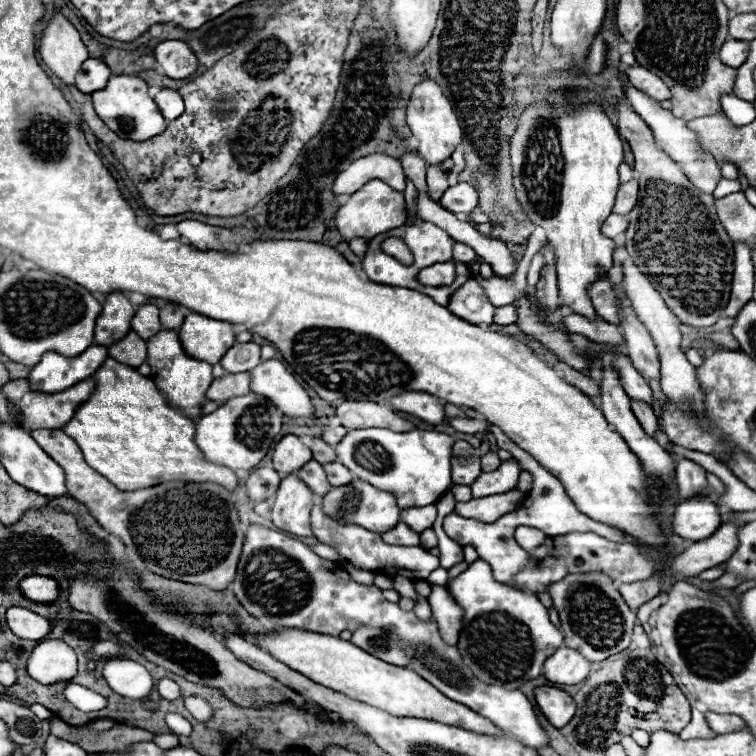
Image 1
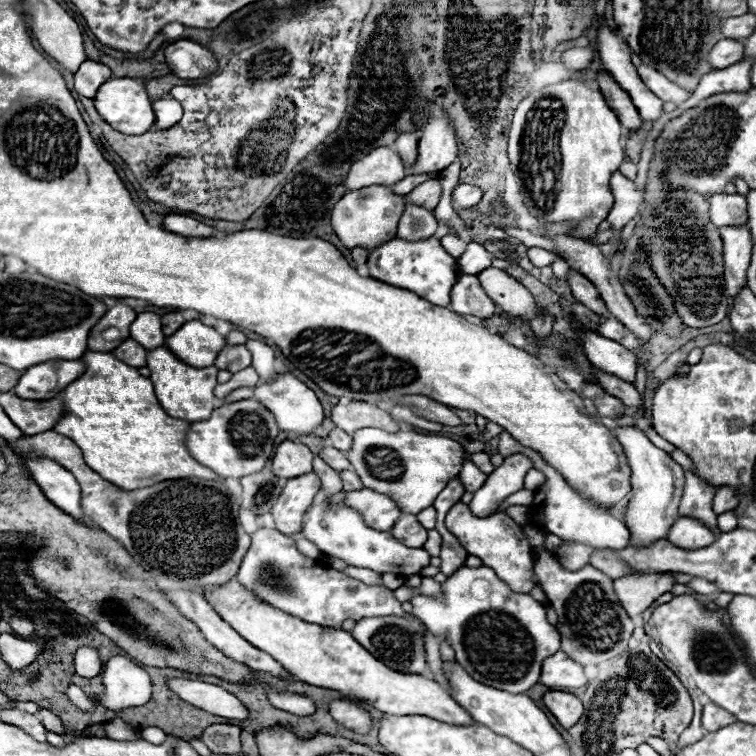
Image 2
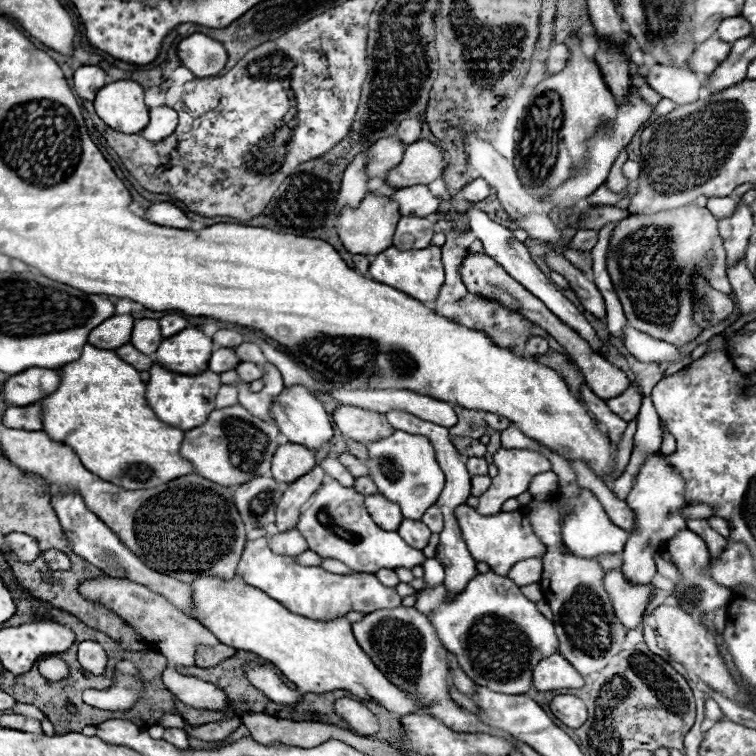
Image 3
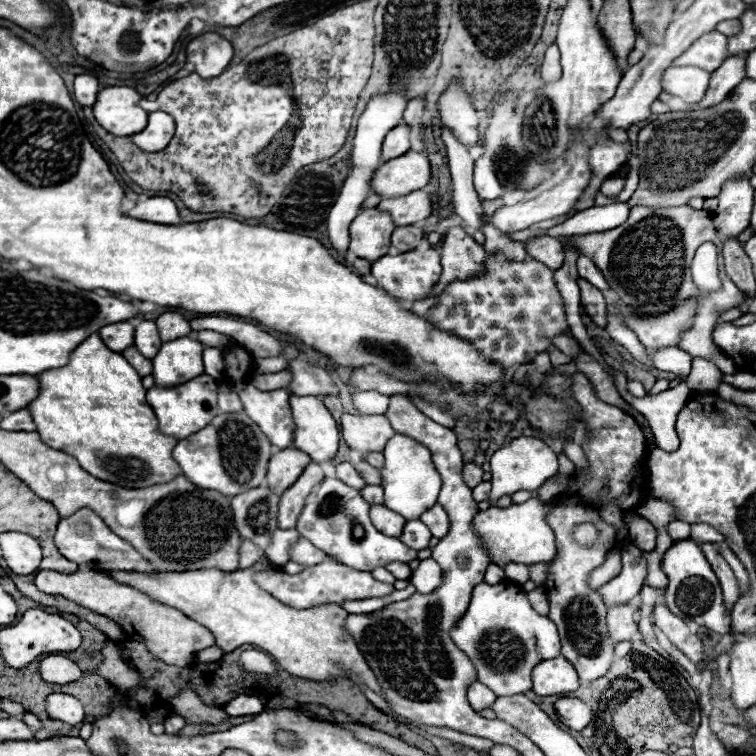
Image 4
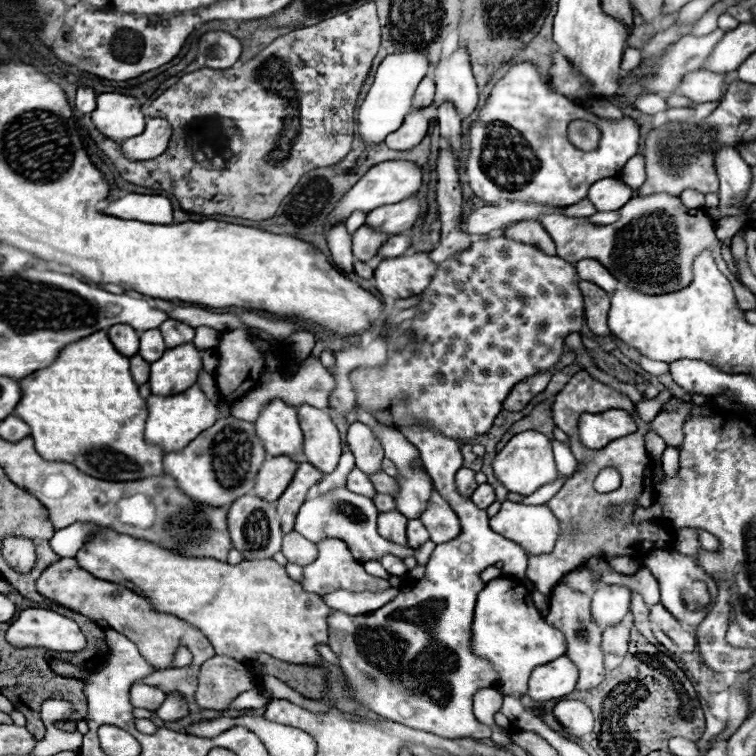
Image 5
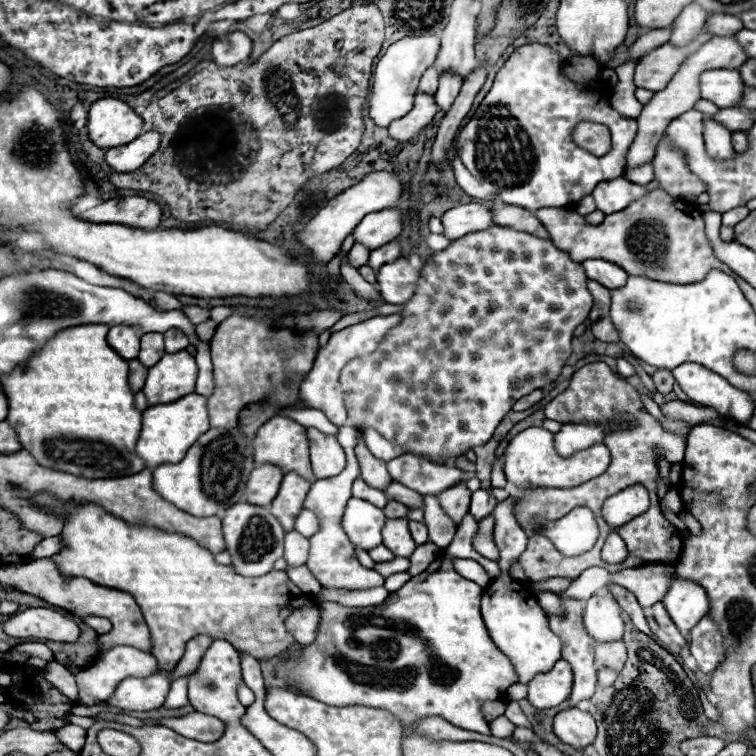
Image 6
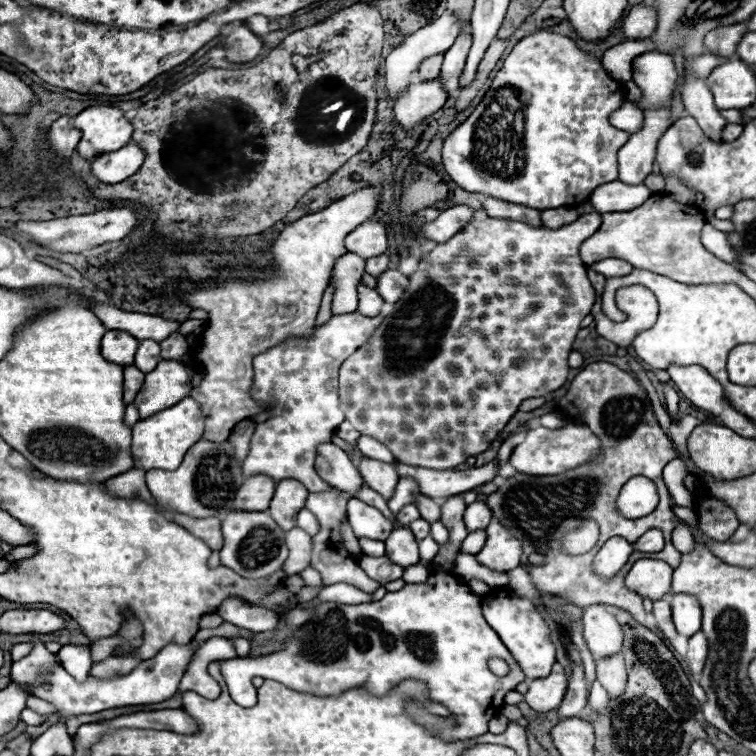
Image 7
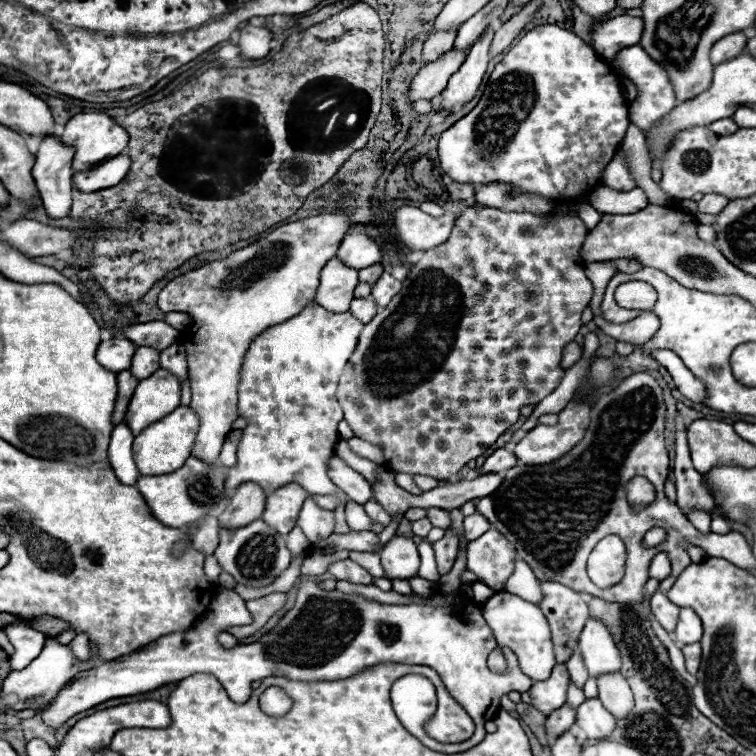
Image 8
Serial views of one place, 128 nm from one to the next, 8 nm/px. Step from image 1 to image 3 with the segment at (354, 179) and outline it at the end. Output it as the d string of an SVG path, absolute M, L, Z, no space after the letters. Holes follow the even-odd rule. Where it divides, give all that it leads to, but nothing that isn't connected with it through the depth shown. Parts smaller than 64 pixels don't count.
M380 138L368 154L368 164L366 164L366 176L368 178L382 178L386 180L388 170L398 166L400 158L404 156L404 144L398 142L396 138Z

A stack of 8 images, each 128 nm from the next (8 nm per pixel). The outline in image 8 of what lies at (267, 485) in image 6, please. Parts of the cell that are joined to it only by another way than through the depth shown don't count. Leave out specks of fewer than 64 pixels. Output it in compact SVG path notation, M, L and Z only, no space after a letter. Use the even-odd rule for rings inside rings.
M244 482L238 486L236 494L230 498L228 508L220 516L222 528L240 528L262 516L266 508L266 492L254 482Z

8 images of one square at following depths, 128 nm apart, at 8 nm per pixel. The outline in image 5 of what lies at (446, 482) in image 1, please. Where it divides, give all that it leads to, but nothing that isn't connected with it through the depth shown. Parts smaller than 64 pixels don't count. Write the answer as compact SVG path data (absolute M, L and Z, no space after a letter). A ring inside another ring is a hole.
M357 408L356 414L357 421L372 426L372 428L380 428L380 430L378 430L378 438L380 438L380 442L382 442L382 448L384 448L384 452L386 452L386 458L390 458L390 460L396 464L396 470L398 470L396 482L398 482L398 486L400 486L398 494L394 496L394 500L396 500L396 510L398 510L400 514L404 514L408 520L420 518L420 514L422 514L422 512L426 510L426 506L428 506L428 498L430 498L434 486L432 486L432 480L430 480L428 472L422 468L418 448L416 448L414 444L410 444L410 442L404 438L404 434L400 434L398 430L378 426L378 424L374 422L374 418L363 410Z

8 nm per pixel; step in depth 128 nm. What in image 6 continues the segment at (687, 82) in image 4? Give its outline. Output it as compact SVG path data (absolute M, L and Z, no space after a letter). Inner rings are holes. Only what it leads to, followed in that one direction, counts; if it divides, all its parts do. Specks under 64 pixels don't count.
M708 70L700 76L700 96L716 106L734 106L742 96L742 80L738 70Z

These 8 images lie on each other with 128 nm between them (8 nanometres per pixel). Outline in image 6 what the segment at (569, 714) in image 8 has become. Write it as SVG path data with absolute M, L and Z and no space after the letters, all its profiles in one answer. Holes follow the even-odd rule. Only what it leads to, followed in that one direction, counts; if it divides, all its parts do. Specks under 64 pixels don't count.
M560 598L562 600L562 610L564 616L548 616L550 620L550 628L562 638L564 648L562 648L562 658L568 660L572 664L574 670L574 686L572 686L572 694L570 694L570 706L576 706L580 700L590 698L596 692L596 684L598 684L598 676L596 676L596 664L594 664L594 654L592 654L592 636L586 632L584 624L582 624L582 614L584 614L584 606L580 600L572 600L572 598Z

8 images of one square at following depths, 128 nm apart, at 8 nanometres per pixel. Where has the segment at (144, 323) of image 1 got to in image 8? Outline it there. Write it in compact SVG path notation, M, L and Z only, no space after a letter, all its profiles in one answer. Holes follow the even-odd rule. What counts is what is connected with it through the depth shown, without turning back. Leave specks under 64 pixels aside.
M140 346L132 358L132 366L130 366L130 372L138 378L138 380L144 380L148 378L150 374L154 374L160 364L158 364L158 350L150 348L150 346Z

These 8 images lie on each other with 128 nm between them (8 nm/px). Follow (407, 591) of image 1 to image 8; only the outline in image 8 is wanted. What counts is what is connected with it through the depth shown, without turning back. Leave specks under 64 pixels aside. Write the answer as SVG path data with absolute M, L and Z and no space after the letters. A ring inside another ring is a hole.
M496 592L492 598L488 598L482 610L488 626L496 636L496 642L500 642L500 646L508 646L518 656L522 672L532 680L546 680L552 668L556 666L556 658L554 658L550 628L540 608L532 602L524 602L514 594Z

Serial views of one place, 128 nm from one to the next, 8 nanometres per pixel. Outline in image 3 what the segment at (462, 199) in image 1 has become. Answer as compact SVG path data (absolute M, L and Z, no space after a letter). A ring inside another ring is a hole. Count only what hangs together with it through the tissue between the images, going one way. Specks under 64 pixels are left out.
M476 178L474 182L470 182L470 184L466 184L466 186L462 188L462 196L464 196L464 200L470 202L470 204L482 202L482 200L488 196L488 192L490 192L490 186L484 182L484 178Z

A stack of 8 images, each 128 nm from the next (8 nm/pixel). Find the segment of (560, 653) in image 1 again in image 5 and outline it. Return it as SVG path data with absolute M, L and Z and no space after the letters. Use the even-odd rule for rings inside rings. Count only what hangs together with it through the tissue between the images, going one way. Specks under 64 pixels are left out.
M560 656L532 670L528 682L528 696L540 702L552 698L560 700L566 694L574 692L576 682L578 682L576 666L566 656Z

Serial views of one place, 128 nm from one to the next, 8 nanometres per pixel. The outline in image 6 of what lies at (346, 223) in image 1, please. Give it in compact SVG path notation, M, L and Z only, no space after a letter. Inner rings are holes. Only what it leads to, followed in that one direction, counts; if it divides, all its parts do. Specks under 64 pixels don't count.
M354 244L352 250L348 252L348 258L350 258L350 264L352 266L364 266L368 264L368 258L370 258L370 248L366 248L364 244Z

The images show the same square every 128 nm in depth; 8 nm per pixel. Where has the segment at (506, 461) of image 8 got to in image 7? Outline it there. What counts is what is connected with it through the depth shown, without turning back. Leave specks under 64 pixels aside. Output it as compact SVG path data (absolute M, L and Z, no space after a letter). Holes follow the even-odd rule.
M394 462L394 468L400 478L412 478L418 484L420 494L434 500L474 490L494 480L494 476L498 474L496 462L470 470L424 470L420 466L408 466L402 462Z

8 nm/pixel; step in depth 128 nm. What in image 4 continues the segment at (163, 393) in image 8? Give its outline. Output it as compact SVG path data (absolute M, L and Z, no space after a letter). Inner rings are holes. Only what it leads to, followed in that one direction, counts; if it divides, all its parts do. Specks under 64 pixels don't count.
M192 336L164 342L158 354L152 358L154 380L160 386L178 386L200 374L204 374L202 352L206 346Z

